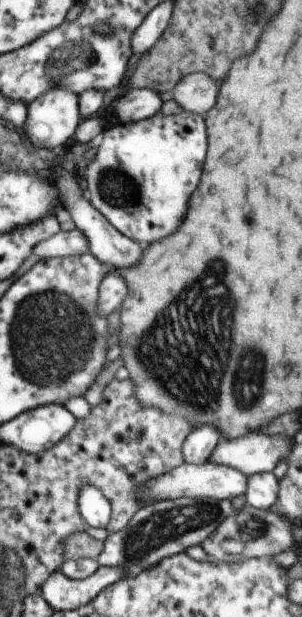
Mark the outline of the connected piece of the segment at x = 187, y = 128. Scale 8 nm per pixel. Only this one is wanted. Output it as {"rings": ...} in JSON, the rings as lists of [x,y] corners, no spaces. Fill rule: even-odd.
{"rings":[[[182,111],[178,115],[160,115],[143,121],[132,121],[112,126],[103,134],[102,142],[96,149],[94,161],[84,167],[86,189],[83,197],[122,236],[128,237],[141,248],[164,240],[180,227],[186,211],[188,199],[198,187],[204,159],[206,159],[206,127],[204,116]]]}

